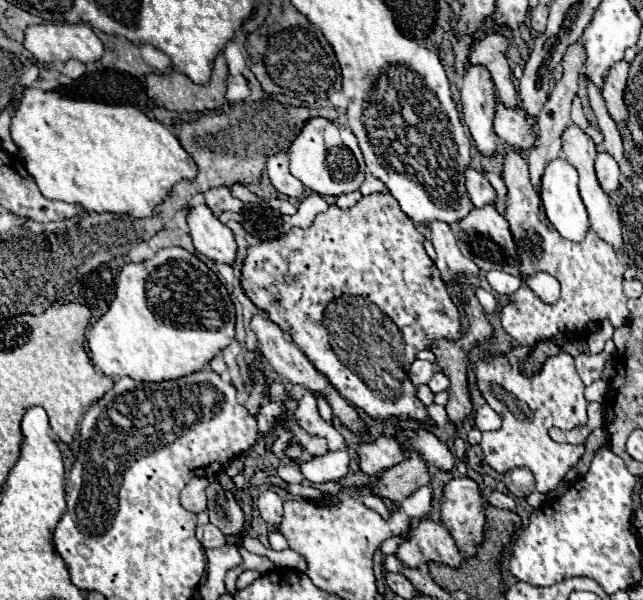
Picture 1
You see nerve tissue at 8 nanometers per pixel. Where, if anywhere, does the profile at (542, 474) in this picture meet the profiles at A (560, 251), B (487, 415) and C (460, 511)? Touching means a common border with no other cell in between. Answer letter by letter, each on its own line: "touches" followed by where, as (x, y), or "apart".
A: touches (525, 345)
B: touches (499, 415)
C: apart

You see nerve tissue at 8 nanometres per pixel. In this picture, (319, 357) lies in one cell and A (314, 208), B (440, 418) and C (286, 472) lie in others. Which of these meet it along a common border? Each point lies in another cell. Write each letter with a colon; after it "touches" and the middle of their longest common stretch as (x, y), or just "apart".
A: touches (311, 224)
B: touches (431, 417)
C: apart

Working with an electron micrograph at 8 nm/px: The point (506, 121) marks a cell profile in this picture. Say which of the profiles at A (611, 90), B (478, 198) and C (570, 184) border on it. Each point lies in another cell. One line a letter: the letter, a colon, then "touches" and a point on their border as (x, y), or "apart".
A: apart
B: apart
C: apart

